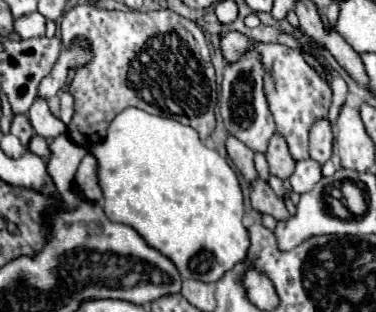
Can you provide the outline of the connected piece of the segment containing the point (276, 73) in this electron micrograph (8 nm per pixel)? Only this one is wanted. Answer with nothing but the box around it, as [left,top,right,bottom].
[257,44,331,160]

